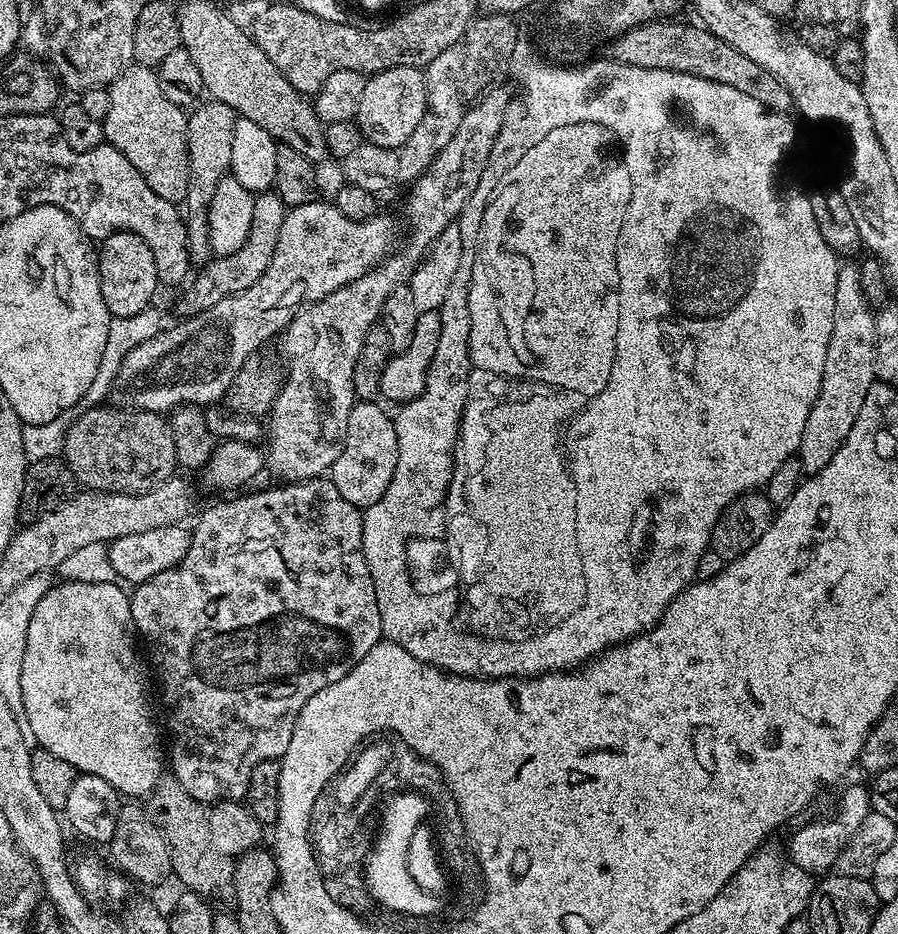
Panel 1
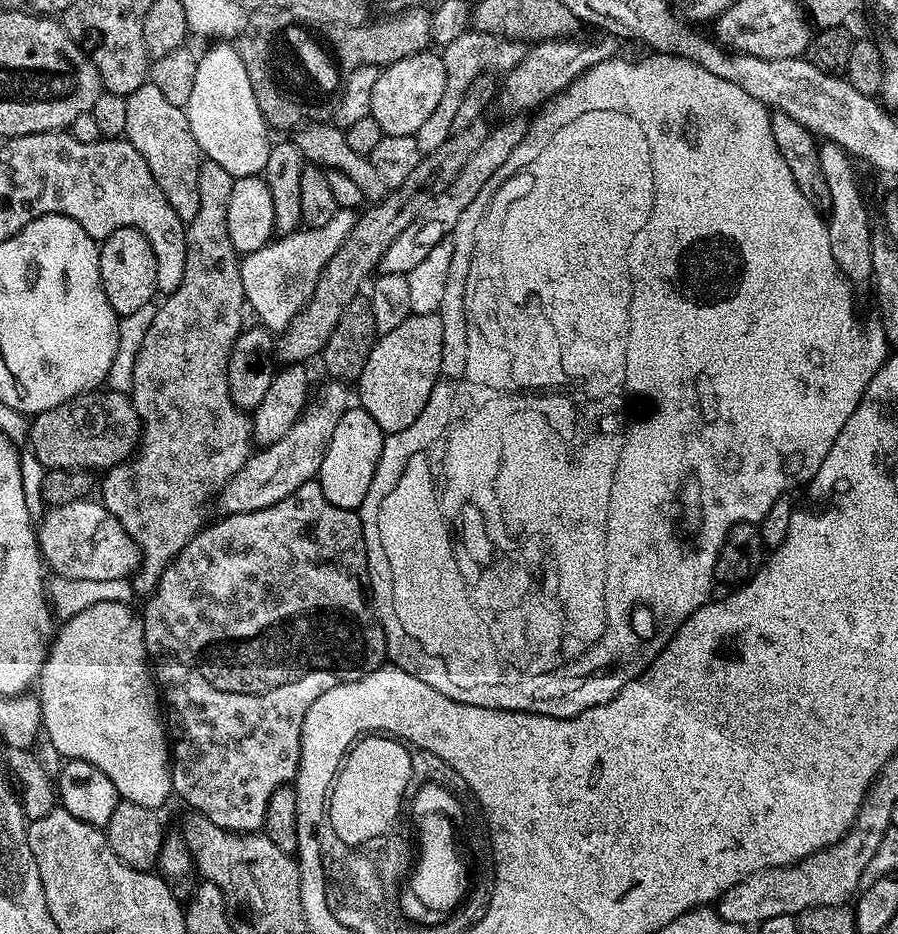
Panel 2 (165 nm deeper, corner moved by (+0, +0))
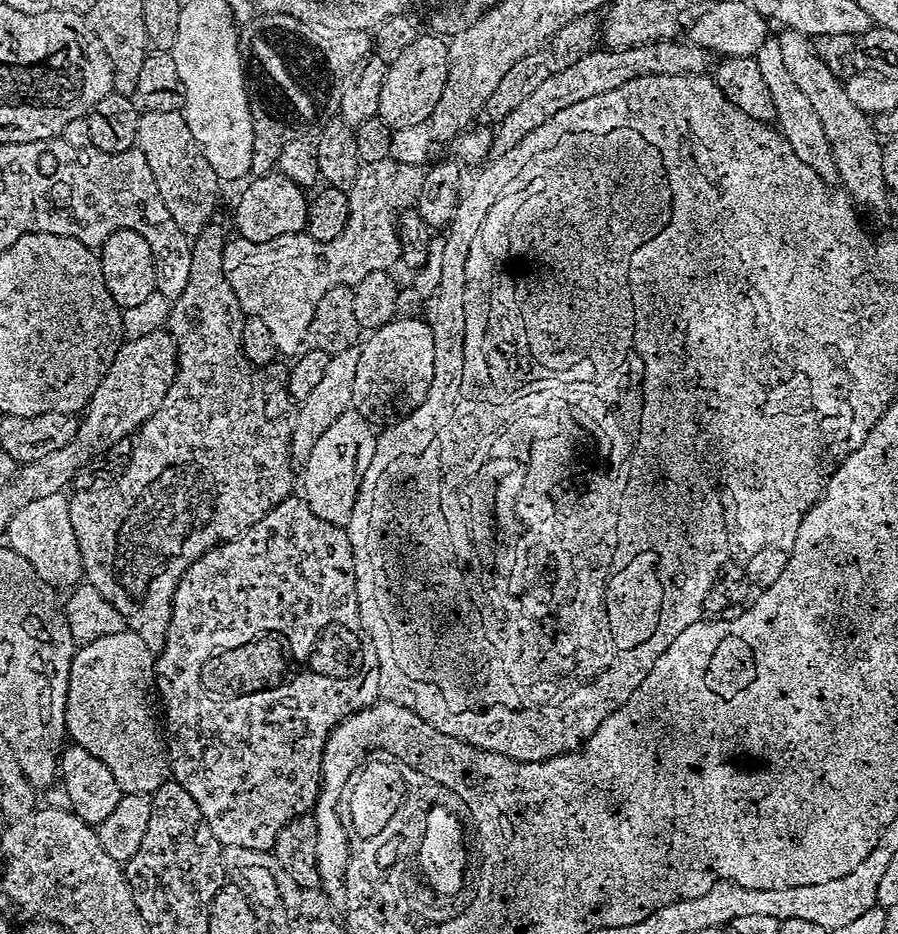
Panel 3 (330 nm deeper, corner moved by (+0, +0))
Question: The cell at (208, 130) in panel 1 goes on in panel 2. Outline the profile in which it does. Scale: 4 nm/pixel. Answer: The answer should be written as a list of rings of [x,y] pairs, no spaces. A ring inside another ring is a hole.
[[[211,158],[205,159],[200,165],[198,214],[194,214],[194,218],[187,221],[186,224],[188,234],[186,238],[186,274],[182,274],[182,286],[178,286],[178,290],[174,290],[174,294],[164,296],[161,299],[162,302],[159,301],[154,314],[154,322],[150,322],[150,330],[146,330],[146,338],[142,338],[142,350],[138,350],[138,358],[134,358],[134,382],[132,383],[130,397],[140,419],[139,447],[134,455],[125,460],[119,467],[109,468],[105,471],[102,476],[104,485],[101,488],[99,485],[98,488],[98,492],[104,495],[102,497],[104,507],[110,510],[110,514],[114,514],[114,518],[118,518],[118,522],[124,527],[126,534],[130,534],[130,538],[134,538],[134,542],[140,547],[140,567],[131,577],[131,581],[133,593],[137,597],[141,596],[141,598],[147,598],[155,592],[160,581],[160,575],[168,569],[172,559],[196,537],[201,528],[205,527],[206,521],[209,519],[209,517],[207,518],[208,503],[211,500],[213,503],[217,499],[218,493],[228,485],[230,478],[234,478],[234,474],[238,474],[238,470],[242,470],[242,466],[254,452],[252,417],[245,409],[238,407],[234,398],[230,398],[228,393],[230,350],[237,338],[240,337],[246,324],[246,321],[244,321],[246,301],[242,290],[242,274],[240,273],[241,257],[234,250],[234,242],[230,242],[230,229],[226,227],[226,209],[230,206],[230,190],[232,189],[233,179],[229,172],[222,170],[222,166],[218,166],[218,162],[214,162]]]

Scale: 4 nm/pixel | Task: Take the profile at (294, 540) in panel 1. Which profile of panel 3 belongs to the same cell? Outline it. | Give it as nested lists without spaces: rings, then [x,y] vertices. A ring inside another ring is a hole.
[[[293,494],[274,506],[258,522],[254,522],[254,526],[250,526],[250,530],[243,532],[238,539],[219,544],[217,548],[199,556],[182,574],[174,590],[170,626],[164,635],[164,645],[156,656],[155,691],[159,703],[160,700],[164,703],[164,716],[168,719],[166,755],[171,779],[177,780],[182,790],[186,790],[186,794],[198,802],[198,810],[202,810],[202,818],[206,818],[214,838],[218,838],[224,848],[246,846],[246,850],[273,851],[282,826],[286,826],[286,822],[296,816],[311,813],[312,807],[321,799],[320,771],[328,736],[341,720],[375,704],[382,692],[376,647],[360,617],[355,556],[347,531],[341,525],[320,518],[307,500]]]

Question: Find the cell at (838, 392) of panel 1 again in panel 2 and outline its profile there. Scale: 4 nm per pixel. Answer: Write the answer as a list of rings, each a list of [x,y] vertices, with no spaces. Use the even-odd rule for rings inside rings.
[[[824,140],[818,147],[818,162],[822,164],[822,175],[826,177],[826,186],[830,186],[830,206],[826,213],[830,234],[830,254],[834,254],[834,262],[838,262],[838,266],[849,281],[871,281],[874,233],[868,226],[868,208],[864,205],[860,186],[856,182],[856,174],[852,170],[853,157],[832,140]]]

